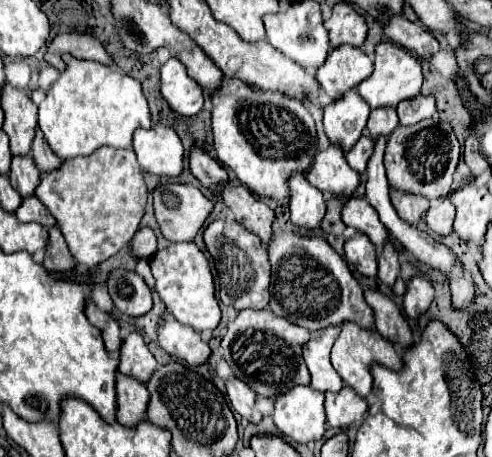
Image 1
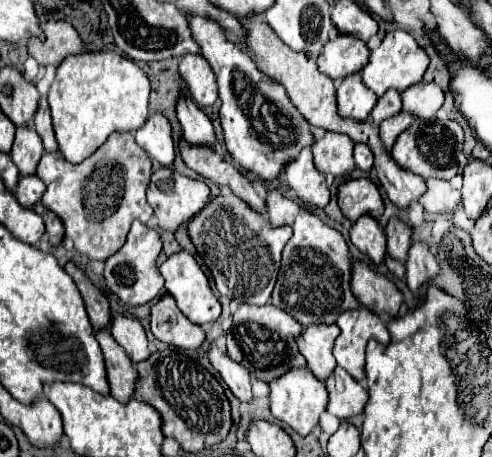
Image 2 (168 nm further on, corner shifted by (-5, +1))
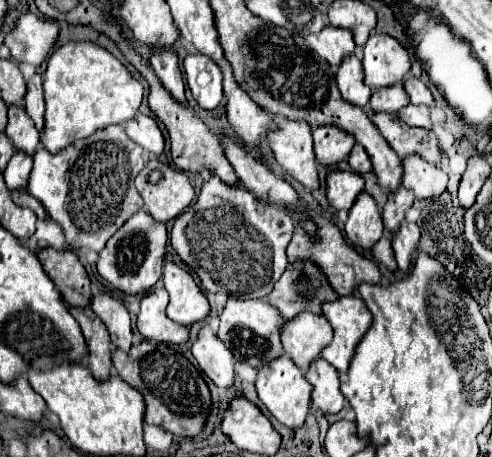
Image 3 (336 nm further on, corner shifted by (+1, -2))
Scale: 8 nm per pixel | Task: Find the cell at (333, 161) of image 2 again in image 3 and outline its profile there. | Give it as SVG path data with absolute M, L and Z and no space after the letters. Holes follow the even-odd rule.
M320 126L314 130L314 152L320 164L336 166L350 154L354 144L354 136L350 132L344 132L342 128Z

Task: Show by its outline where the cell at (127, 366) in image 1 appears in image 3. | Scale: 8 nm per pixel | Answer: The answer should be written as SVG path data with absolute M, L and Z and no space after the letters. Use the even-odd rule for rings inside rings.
M98 292L92 296L90 306L106 324L112 344L120 350L128 350L132 346L132 328L130 328L130 314L124 304L112 298L108 292Z

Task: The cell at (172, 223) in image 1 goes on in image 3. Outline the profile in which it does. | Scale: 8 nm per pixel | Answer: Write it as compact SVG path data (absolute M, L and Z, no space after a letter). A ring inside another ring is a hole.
M152 158L136 176L136 188L142 194L148 212L158 222L180 216L194 200L194 188L186 172L172 168L168 162Z

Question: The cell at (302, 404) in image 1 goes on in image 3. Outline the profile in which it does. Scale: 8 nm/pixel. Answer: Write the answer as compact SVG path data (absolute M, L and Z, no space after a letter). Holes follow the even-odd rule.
M282 354L276 360L270 360L268 364L262 364L258 368L256 390L258 390L258 398L264 402L264 406L270 410L270 414L280 424L284 424L288 428L300 428L304 424L306 414L308 414L312 386L306 382L302 370L286 354Z

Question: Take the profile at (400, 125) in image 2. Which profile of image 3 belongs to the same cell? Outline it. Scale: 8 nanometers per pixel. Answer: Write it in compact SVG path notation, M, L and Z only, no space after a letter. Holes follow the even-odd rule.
M408 104L398 112L400 120L404 120L408 126L418 126L418 128L426 128L432 130L432 120L430 120L430 108L428 106L414 106Z

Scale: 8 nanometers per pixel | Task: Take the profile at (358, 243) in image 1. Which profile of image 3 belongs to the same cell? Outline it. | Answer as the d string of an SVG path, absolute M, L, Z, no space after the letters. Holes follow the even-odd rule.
M360 192L346 220L346 236L358 248L372 248L384 234L382 214L368 192Z

